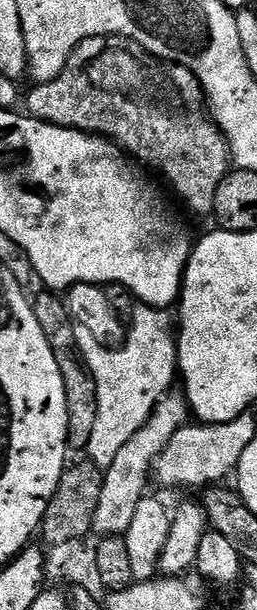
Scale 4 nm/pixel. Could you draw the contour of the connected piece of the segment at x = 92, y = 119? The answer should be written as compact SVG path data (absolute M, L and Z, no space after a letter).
M116 34L96 36L84 40L75 48L60 77L35 85L35 90L27 98L25 95L24 106L26 102L25 109L29 117L117 142L131 159L139 163L147 162L152 169L159 170L174 185L175 192L182 197L183 204L192 213L210 216L213 215L216 204L216 188L220 188L220 184L232 169L230 146L212 117L209 116L204 122L200 112L188 114L184 110L178 90L171 80L166 80L166 76L162 74L162 71L169 71L174 65L173 62L149 54L131 39Z

